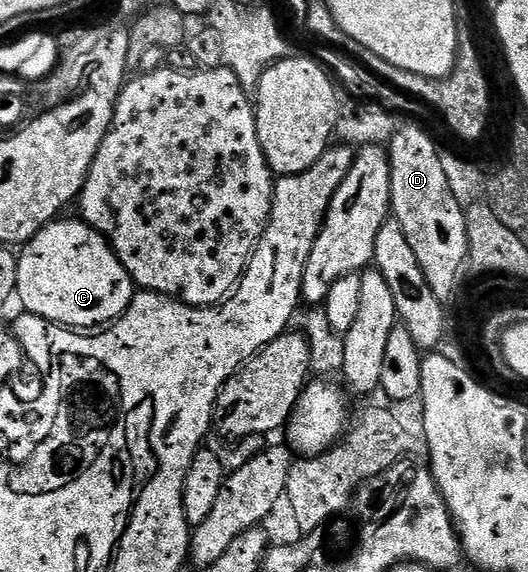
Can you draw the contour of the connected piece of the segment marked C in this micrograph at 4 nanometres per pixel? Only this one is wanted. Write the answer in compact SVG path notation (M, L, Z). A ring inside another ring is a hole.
M65 217L48 222L32 240L20 247L17 254L16 301L21 301L20 309L24 313L46 318L59 326L101 328L112 324L131 304L135 293L133 277L109 245L108 238L103 237L94 226L88 226L84 220Z

